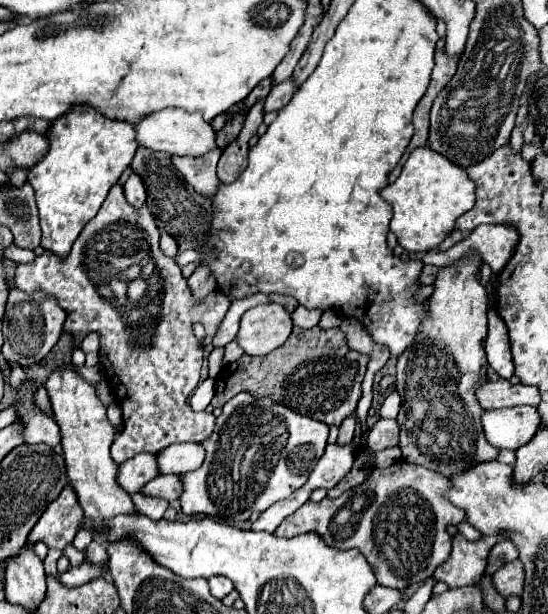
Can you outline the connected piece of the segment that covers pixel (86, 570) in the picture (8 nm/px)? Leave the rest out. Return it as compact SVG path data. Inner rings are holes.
M83 560L81 566L69 566L69 570L59 572L59 582L67 588L77 588L103 576L105 570L107 570L105 564L93 564L89 560Z

